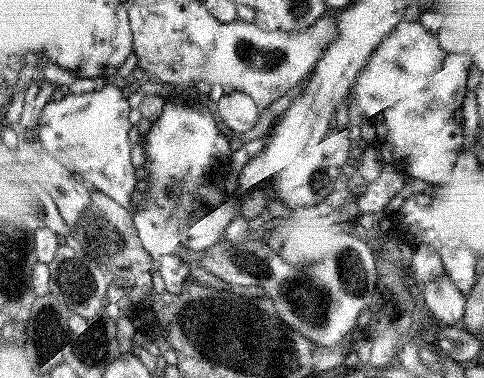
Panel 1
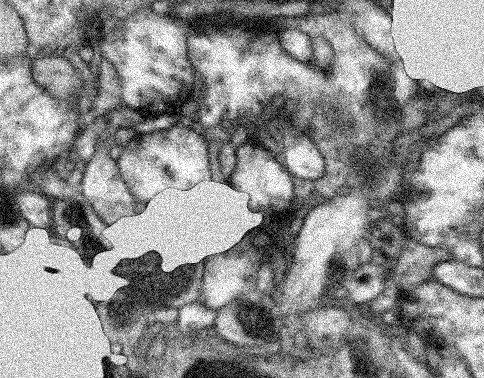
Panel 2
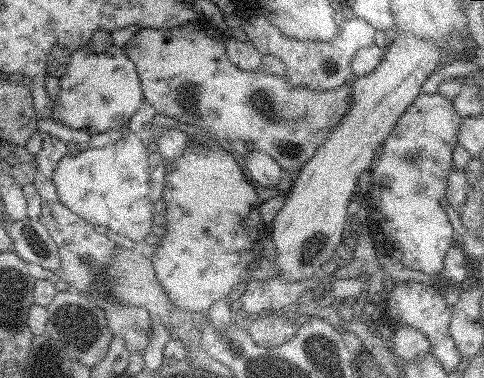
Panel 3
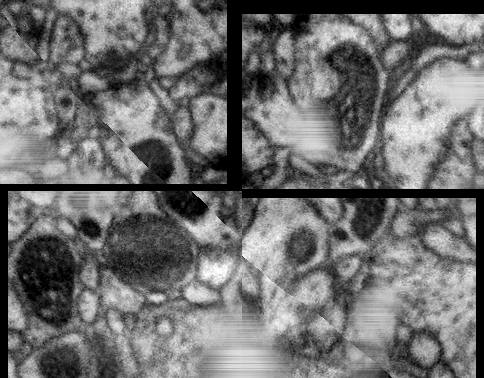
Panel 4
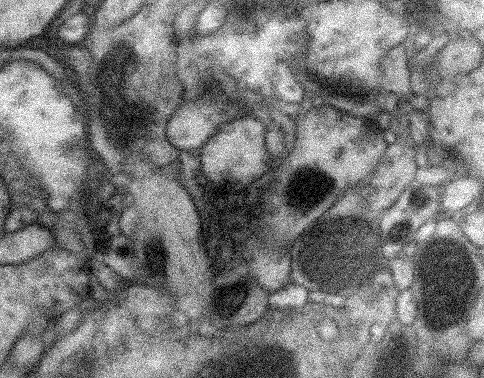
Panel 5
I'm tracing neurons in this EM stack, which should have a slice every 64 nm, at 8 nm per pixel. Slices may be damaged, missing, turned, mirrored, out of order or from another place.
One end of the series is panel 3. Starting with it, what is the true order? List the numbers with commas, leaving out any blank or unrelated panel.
3, 1, 2, 5, 4

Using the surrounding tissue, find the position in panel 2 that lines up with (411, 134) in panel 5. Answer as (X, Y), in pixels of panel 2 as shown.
(93, 149)

